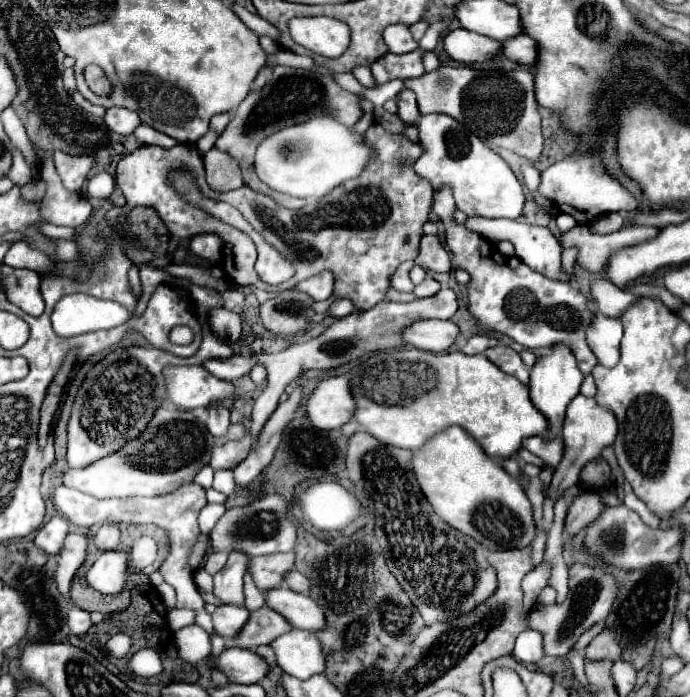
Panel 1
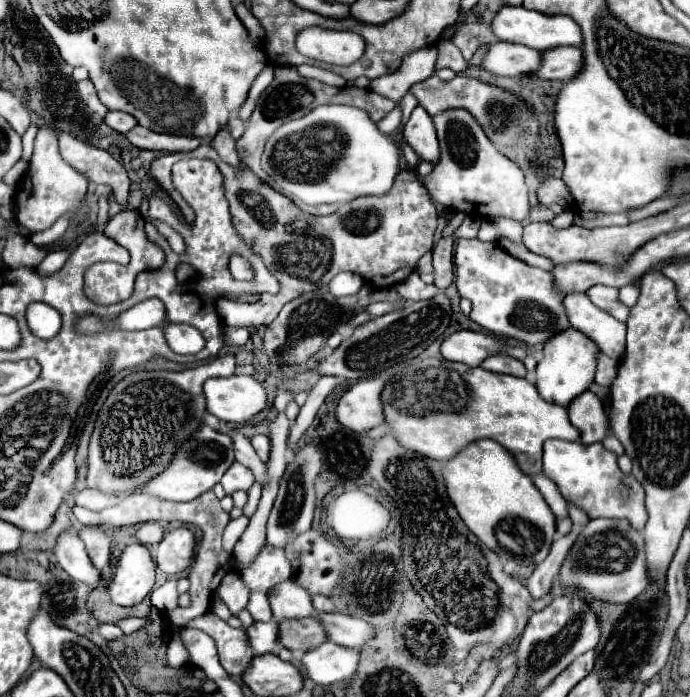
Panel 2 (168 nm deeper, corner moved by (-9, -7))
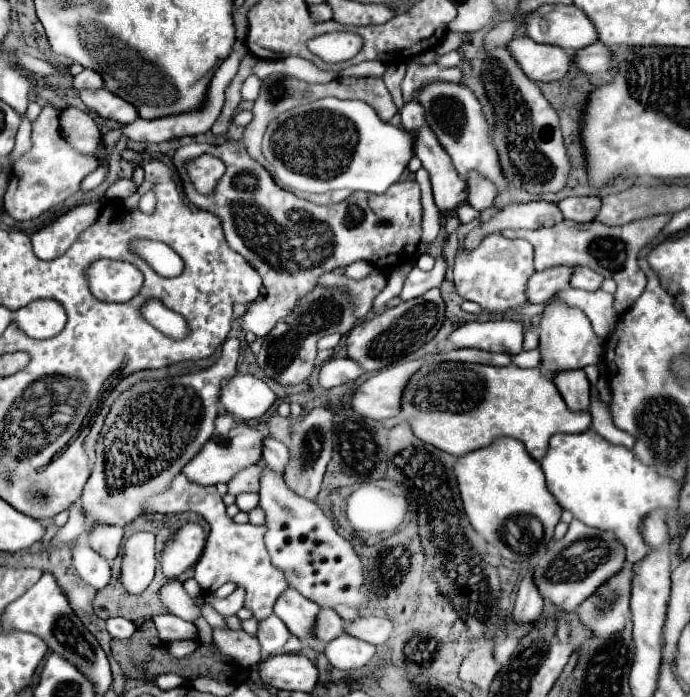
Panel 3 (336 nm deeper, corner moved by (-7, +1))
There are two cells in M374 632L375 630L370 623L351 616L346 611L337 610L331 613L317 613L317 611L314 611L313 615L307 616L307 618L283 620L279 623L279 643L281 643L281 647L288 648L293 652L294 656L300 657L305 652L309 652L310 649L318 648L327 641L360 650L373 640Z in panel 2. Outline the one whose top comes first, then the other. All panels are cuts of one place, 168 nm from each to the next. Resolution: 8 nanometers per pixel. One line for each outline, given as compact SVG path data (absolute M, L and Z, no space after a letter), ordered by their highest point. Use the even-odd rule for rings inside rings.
M337 610L331 613L313 612L326 630L328 639L334 644L360 650L373 640L375 630L370 623L351 616L346 611Z
M316 616L295 620L283 620L279 623L279 643L288 648L294 656L300 657L310 649L318 648L329 641L322 622Z

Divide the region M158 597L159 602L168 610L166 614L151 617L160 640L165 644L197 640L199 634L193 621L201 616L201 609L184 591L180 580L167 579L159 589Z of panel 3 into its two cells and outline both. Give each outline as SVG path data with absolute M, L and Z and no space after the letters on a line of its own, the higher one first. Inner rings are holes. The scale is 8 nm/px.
M167 579L158 592L159 602L167 608L168 613L193 622L201 616L201 609L193 602L193 598L184 591L182 583L177 579Z
M166 613L152 616L151 620L155 624L155 628L160 640L165 644L174 641L191 641L197 640L198 630L193 622L182 620L174 614Z

